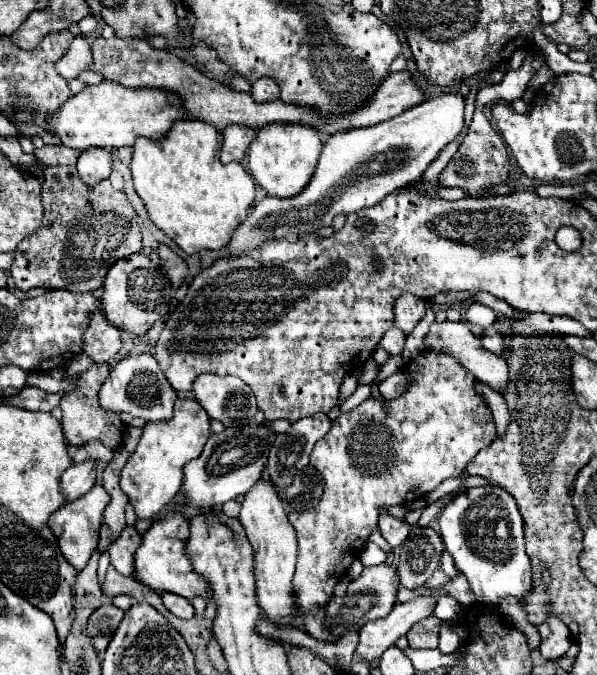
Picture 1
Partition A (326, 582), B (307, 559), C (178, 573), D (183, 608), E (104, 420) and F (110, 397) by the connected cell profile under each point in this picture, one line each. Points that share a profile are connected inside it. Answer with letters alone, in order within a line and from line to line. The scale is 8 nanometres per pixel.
A B
C
D
E
F

